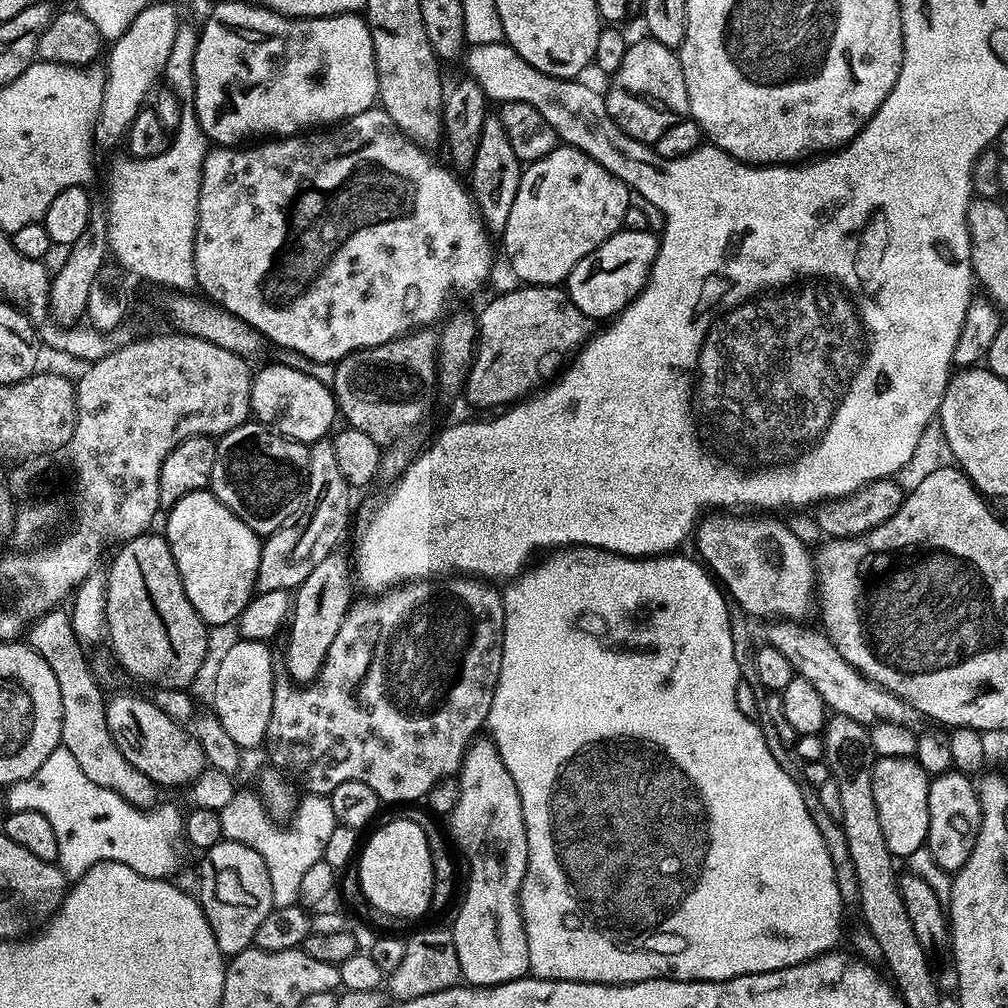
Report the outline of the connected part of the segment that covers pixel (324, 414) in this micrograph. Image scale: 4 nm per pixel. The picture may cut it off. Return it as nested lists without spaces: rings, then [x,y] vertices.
[[[268,364],[252,378],[251,415],[273,432],[310,445],[333,431],[332,423],[338,420],[338,409],[335,395],[325,381],[323,384],[318,377],[288,364]]]

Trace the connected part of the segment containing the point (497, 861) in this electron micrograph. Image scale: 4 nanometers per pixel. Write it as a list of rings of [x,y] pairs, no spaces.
[[[473,739],[472,743],[468,745],[468,751],[465,752],[464,759],[460,761],[458,802],[454,806],[450,817],[450,823],[452,823],[452,832],[450,828],[451,839],[454,841],[455,847],[457,849],[460,847],[464,851],[465,858],[468,859],[468,893],[465,894],[464,901],[460,904],[460,913],[457,914],[456,921],[450,925],[450,931],[454,938],[454,950],[458,950],[461,977],[472,986],[491,986],[494,984],[505,984],[511,980],[519,980],[527,977],[530,972],[528,967],[526,930],[524,929],[524,919],[520,913],[520,887],[522,886],[522,878],[528,869],[528,843],[526,842],[526,836],[529,832],[526,830],[524,819],[522,818],[522,802],[518,794],[518,786],[514,786],[514,778],[510,778],[510,770],[506,770],[506,766],[502,762],[502,758],[491,739],[480,739]]]

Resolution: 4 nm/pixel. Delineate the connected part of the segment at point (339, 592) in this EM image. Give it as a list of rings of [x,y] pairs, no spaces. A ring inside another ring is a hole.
[[[337,550],[326,554],[314,570],[295,589],[292,610],[290,613],[290,627],[288,632],[288,650],[284,654],[284,662],[288,666],[287,675],[300,684],[311,683],[320,674],[326,654],[330,650],[330,642],[342,626],[348,609],[354,603],[352,596],[352,572],[354,576],[354,560],[347,556],[344,550]]]

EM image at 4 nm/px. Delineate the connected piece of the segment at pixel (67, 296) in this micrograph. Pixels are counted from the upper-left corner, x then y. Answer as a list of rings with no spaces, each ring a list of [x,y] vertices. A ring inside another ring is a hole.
[[[100,206],[93,207],[86,230],[82,230],[82,238],[78,238],[73,244],[67,245],[68,257],[60,269],[55,269],[50,280],[48,290],[48,311],[51,319],[57,320],[57,325],[72,326],[76,319],[83,317],[88,311],[88,299],[90,298],[90,286],[98,278],[100,269],[104,267],[110,256],[108,247],[108,218],[105,209]]]

